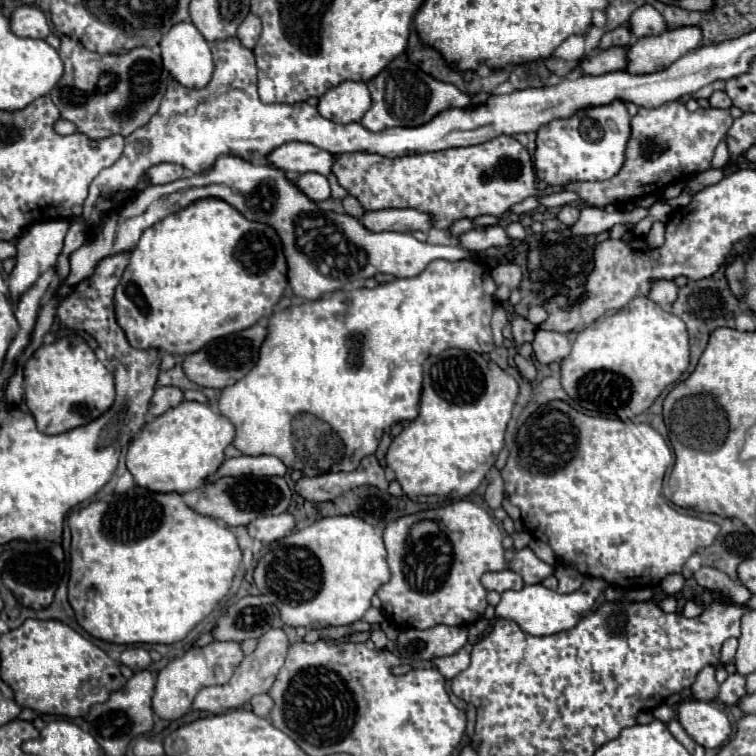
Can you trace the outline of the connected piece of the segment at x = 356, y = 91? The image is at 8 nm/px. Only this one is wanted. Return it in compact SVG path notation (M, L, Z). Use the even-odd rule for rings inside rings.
M343 82L337 88L331 88L319 100L319 114L327 120L341 124L359 122L371 106L371 96L365 82Z

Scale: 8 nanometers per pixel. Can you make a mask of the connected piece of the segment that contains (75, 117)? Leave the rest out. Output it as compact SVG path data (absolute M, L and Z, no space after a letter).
M61 36L59 56L65 64L65 74L51 90L51 100L65 120L71 120L79 132L93 140L111 134L129 136L133 130L149 122L165 96L169 72L163 68L161 56L147 46L123 54L101 56L83 48L81 42Z

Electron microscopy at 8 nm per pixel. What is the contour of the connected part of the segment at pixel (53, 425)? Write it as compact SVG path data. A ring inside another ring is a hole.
M65 336L53 344L43 344L23 366L25 402L43 434L61 434L89 424L107 412L115 400L113 374L97 360L83 336Z

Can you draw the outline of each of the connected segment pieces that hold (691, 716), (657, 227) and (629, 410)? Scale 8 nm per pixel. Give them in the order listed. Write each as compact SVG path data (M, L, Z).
M681 702L677 720L685 728L685 732L703 748L719 748L731 734L731 724L725 712L715 708L711 702Z
M655 222L653 228L651 228L651 232L645 238L647 244L649 244L649 248L659 248L663 244L663 234L665 234L665 224Z
M637 296L625 308L605 312L585 330L577 332L571 354L561 360L561 386L569 394L569 398L573 398L581 408L625 420L645 412L669 384L681 378L687 366L689 336L685 322L679 316L665 312L661 306L653 304L647 296Z

